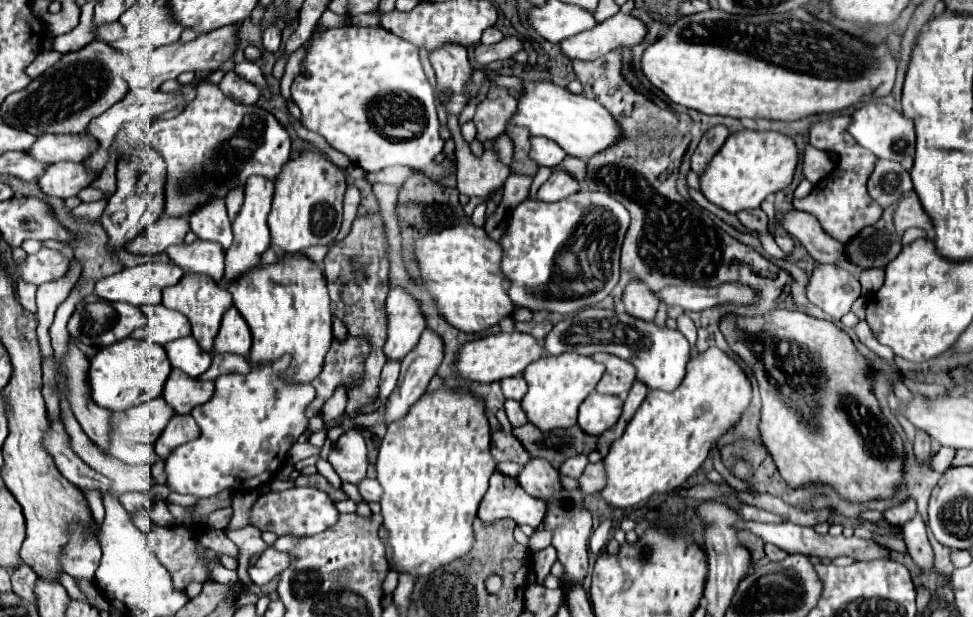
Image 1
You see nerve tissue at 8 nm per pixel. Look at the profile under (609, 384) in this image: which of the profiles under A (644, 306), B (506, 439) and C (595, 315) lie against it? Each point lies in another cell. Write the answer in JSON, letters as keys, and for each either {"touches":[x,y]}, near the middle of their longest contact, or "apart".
{"A":"apart","B":"apart","C":{"touches":[621,358]}}

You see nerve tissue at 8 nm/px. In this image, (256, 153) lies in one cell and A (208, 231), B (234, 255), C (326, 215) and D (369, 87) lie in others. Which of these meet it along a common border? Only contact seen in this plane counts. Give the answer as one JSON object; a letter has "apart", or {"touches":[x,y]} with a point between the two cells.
{"A":{"touches":[206,205]},"B":{"touches":[257,174]},"C":{"touches":[282,169]},"D":"apart"}

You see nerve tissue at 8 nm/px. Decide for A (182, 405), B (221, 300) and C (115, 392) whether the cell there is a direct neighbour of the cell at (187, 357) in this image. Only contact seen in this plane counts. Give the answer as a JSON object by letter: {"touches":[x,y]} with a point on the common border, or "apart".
{"A":{"touches":[185,373]},"B":{"touches":[199,345]},"C":{"touches":[167,357]}}

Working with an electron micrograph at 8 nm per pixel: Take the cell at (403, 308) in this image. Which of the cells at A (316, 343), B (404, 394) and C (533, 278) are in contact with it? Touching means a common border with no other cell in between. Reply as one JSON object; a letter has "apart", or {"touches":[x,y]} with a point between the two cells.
{"A":"apart","B":{"touches":[414,346]},"C":"apart"}

